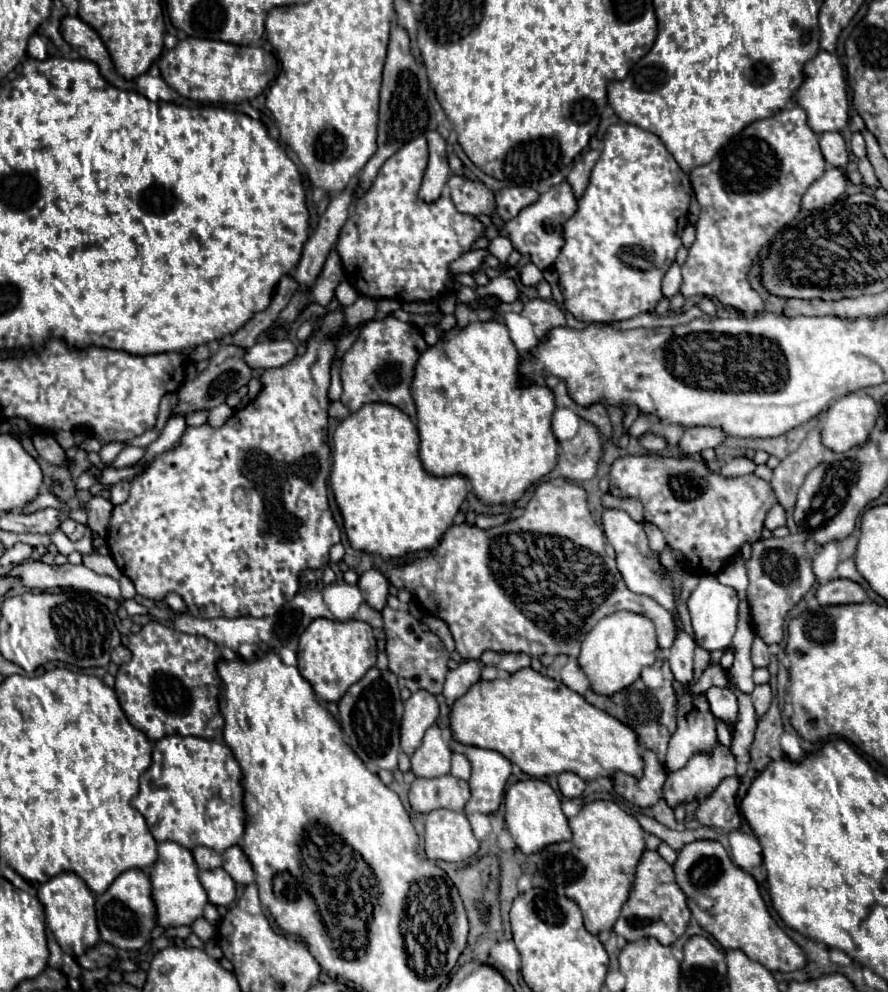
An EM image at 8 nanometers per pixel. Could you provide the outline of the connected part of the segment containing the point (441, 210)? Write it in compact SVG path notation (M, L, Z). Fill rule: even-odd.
M417 137L407 145L403 145L395 155L391 155L383 163L371 189L361 199L357 199L355 205L349 209L349 219L339 233L337 251L343 261L347 281L361 295L369 295L377 299L391 297L399 301L427 301L447 291L459 289L457 285L455 289L445 287L451 277L447 265L449 261L461 257L471 249L471 243L483 235L483 225L475 217L459 213L447 195L443 195L439 201L431 205L421 203L417 199L417 191L419 191L425 167L427 167L427 139Z

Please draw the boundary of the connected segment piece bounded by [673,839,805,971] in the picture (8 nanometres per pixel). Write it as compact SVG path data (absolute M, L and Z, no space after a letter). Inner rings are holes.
M697 839L687 843L679 851L673 871L693 917L725 951L741 949L749 959L759 961L769 971L797 971L805 967L805 953L769 915L755 879L731 861L719 841Z

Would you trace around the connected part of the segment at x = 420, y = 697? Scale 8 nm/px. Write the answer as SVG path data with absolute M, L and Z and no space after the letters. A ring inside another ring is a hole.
M417 691L413 693L403 711L401 721L401 751L409 757L415 753L415 749L421 745L423 733L433 725L433 721L439 715L439 705L431 693Z

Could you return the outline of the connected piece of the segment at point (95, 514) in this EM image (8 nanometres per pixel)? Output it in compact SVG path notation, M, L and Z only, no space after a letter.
M103 495L91 497L91 501L89 501L89 529L97 531L105 537L111 509L113 509L113 503L107 497L103 497Z

